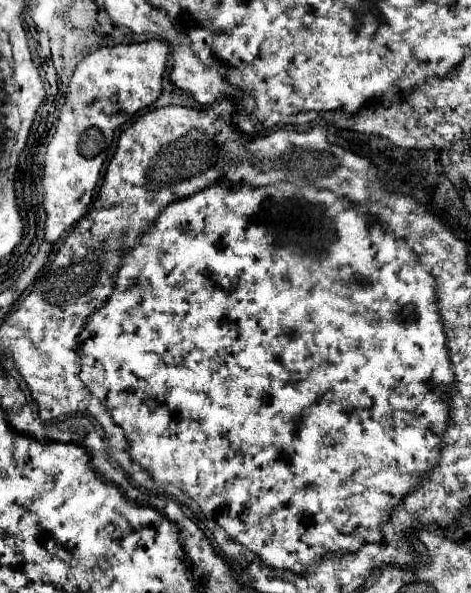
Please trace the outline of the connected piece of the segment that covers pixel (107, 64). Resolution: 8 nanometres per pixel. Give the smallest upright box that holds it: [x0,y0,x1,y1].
[43,38,167,248]

